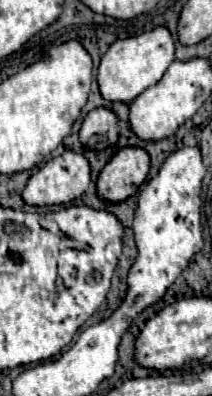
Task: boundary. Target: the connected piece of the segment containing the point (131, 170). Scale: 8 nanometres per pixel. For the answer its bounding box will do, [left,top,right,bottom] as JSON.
[98,148,150,202]

